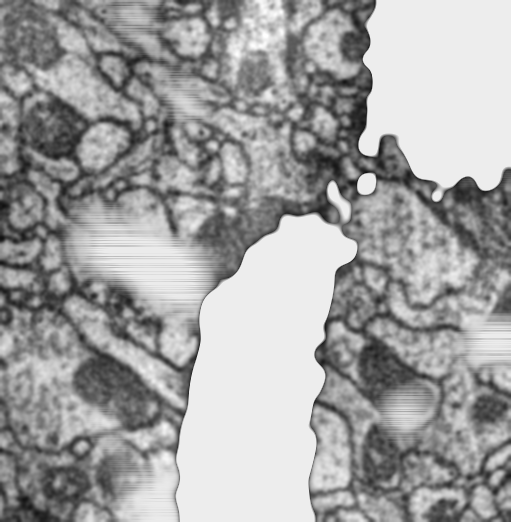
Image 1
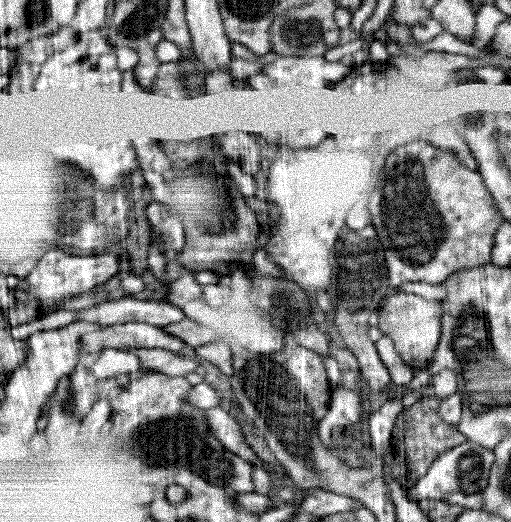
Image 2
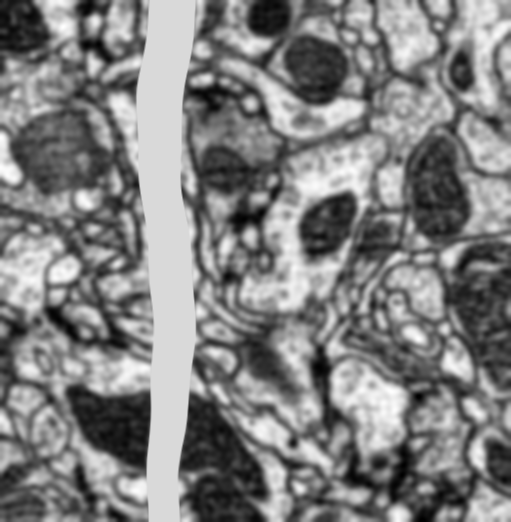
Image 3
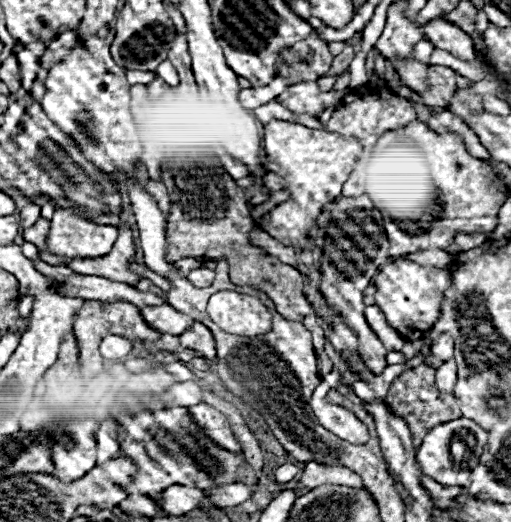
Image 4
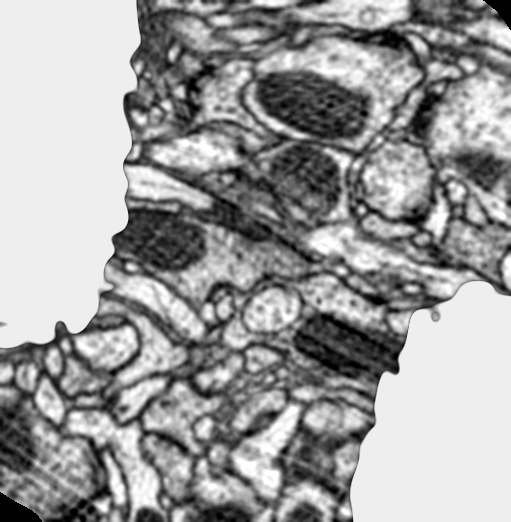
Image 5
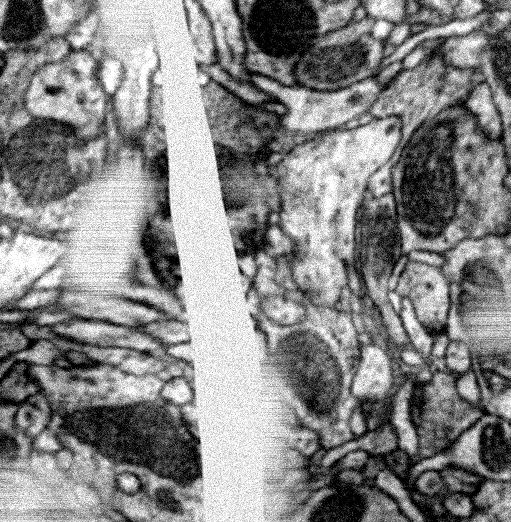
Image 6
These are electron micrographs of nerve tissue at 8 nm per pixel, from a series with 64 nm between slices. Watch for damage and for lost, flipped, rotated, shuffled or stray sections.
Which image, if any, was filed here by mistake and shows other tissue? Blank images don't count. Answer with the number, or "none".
1

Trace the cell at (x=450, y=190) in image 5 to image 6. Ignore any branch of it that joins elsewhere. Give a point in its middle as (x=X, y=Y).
(x=458, y=357)

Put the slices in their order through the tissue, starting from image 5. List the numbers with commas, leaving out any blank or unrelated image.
5, 4, 2, 6, 3

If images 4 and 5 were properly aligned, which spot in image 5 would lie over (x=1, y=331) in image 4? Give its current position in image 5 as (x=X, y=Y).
(x=106, y=492)

